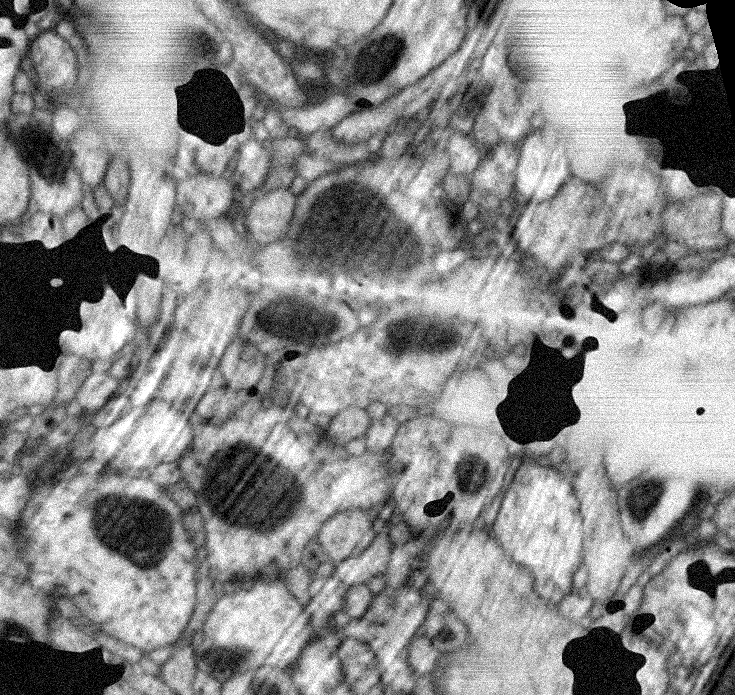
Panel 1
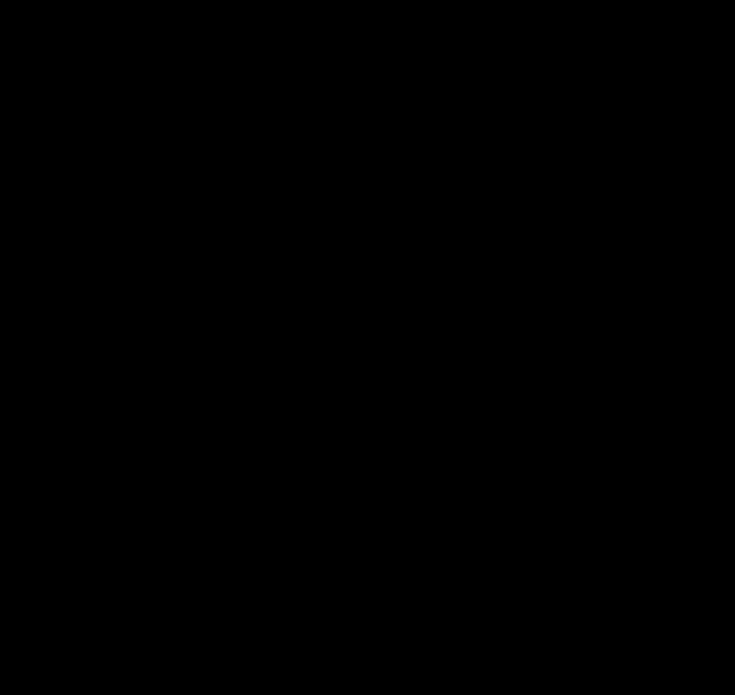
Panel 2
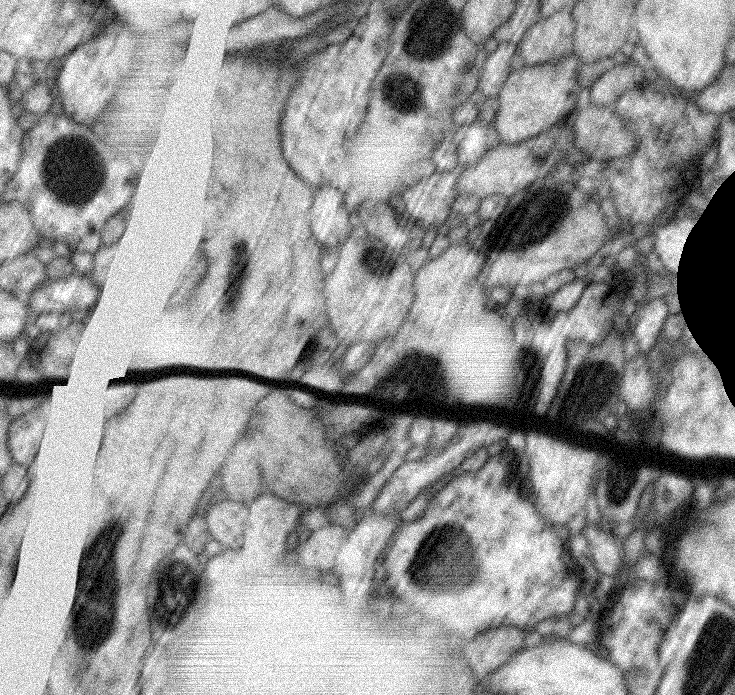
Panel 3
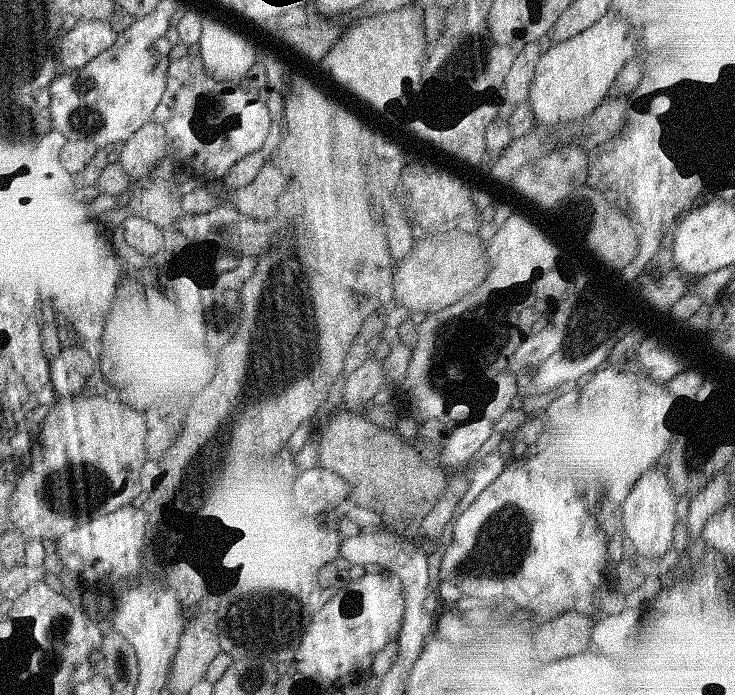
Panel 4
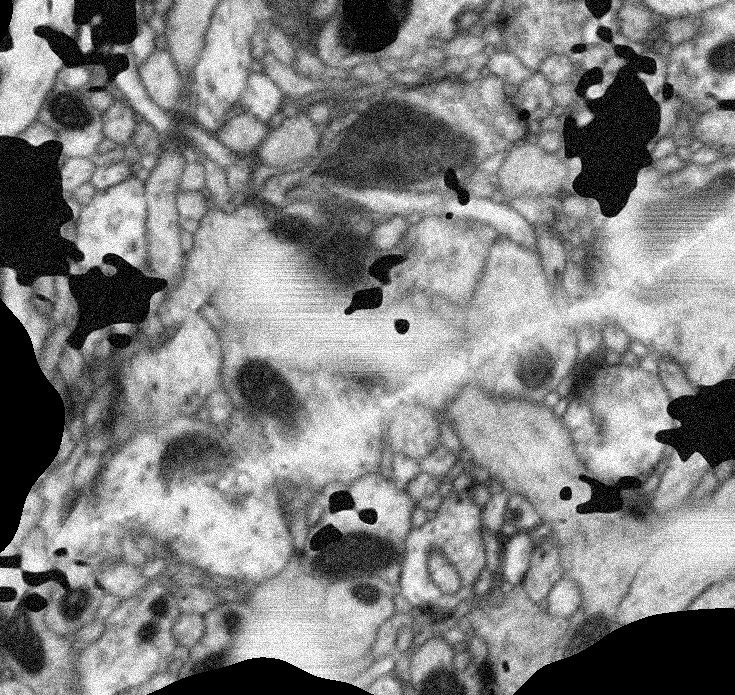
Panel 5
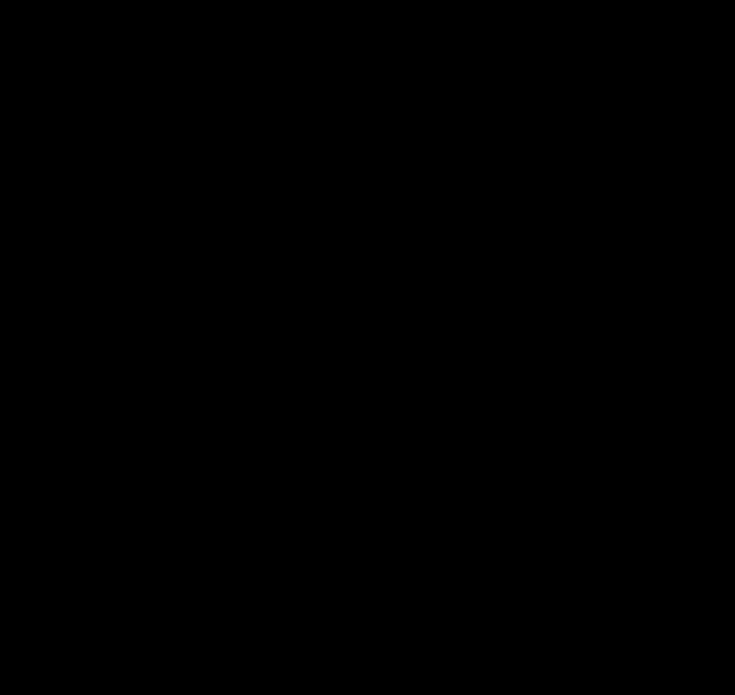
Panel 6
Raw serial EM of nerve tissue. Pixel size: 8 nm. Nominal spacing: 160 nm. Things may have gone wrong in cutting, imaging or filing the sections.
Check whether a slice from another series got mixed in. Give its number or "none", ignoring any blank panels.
none

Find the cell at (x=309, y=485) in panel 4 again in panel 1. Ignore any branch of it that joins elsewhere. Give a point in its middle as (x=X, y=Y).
(x=348, y=534)

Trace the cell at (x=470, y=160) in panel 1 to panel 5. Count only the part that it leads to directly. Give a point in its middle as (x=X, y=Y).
(x=504, y=65)

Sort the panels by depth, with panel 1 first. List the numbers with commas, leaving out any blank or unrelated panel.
1, 5, 4, 3

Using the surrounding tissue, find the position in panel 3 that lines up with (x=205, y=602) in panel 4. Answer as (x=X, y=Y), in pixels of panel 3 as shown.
(x=148, y=647)

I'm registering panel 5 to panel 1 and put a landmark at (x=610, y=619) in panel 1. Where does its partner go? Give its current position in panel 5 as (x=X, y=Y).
(x=691, y=503)

